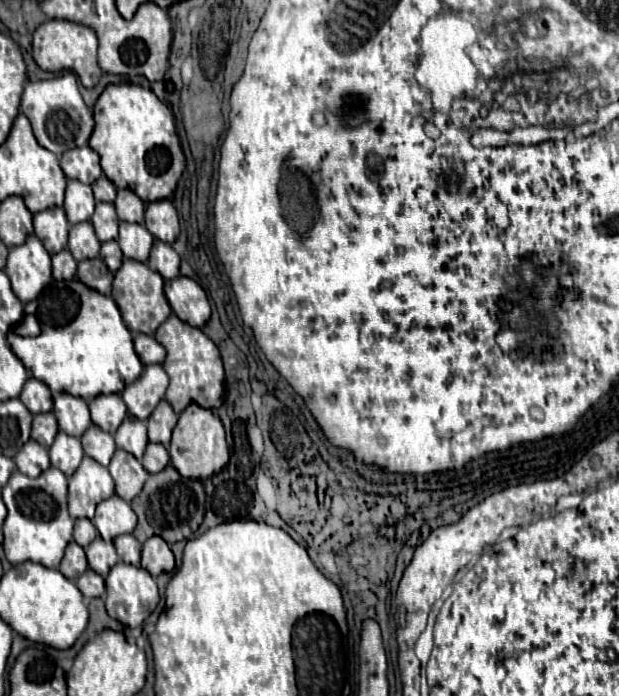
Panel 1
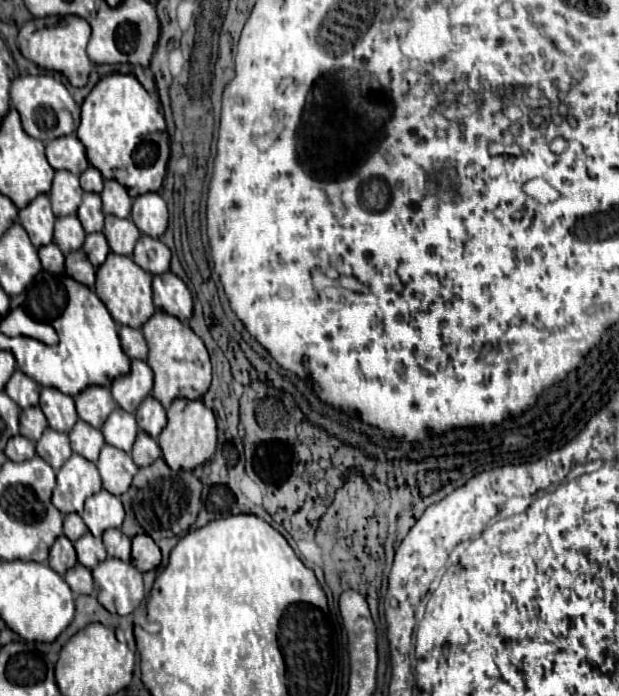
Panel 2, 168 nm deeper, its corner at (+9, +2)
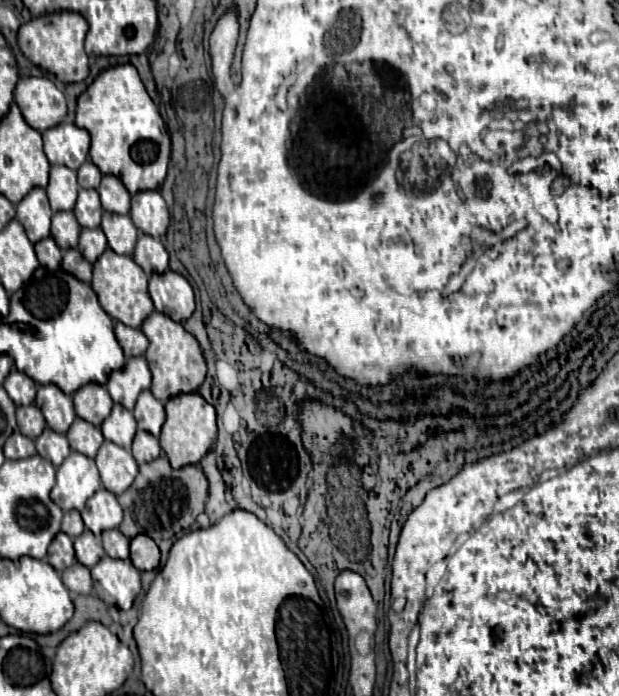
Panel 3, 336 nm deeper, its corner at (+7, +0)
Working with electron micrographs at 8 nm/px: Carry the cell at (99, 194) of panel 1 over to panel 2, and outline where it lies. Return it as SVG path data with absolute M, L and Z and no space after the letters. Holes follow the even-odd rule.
M88 167L82 175L80 175L80 185L84 191L92 191L92 193L100 193L104 187L104 179L100 175L100 171L96 167Z

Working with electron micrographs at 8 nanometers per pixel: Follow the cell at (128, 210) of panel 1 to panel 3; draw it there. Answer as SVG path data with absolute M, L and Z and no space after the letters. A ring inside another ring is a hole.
M114 175L102 177L102 185L100 185L98 193L100 193L104 211L120 213L120 215L130 213L130 193L126 191L126 187L120 179L114 179Z

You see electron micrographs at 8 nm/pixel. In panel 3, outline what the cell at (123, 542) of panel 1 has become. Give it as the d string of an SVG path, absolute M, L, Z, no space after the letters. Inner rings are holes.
M118 529L104 531L102 533L102 545L106 555L116 559L128 559L130 557L130 539L126 539Z

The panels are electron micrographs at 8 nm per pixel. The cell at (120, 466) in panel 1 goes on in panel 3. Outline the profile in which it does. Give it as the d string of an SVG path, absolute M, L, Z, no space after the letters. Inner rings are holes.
M110 441L102 443L102 451L98 451L96 455L96 465L102 485L108 491L114 491L114 495L122 495L132 485L138 473L138 465L132 453Z

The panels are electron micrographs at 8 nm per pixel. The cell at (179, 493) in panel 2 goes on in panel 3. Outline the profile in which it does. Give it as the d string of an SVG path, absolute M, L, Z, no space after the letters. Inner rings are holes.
M160 455L152 463L140 465L140 473L134 483L118 497L124 507L124 521L118 527L126 537L134 535L150 535L156 543L170 537L180 537L190 531L194 525L194 517L204 511L204 503L208 497L208 481L200 469L200 465L188 465L182 469L172 469L166 455Z

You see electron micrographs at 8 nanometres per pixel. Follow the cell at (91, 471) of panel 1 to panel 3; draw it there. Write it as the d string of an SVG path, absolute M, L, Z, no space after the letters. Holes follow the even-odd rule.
M72 451L64 459L64 463L58 467L58 471L56 471L56 484L51 490L50 497L62 511L70 511L70 509L82 511L82 507L86 505L86 501L100 487L102 487L102 483L100 483L100 475L98 475L98 469L96 469L94 459L86 459L86 455L78 455L76 451Z

